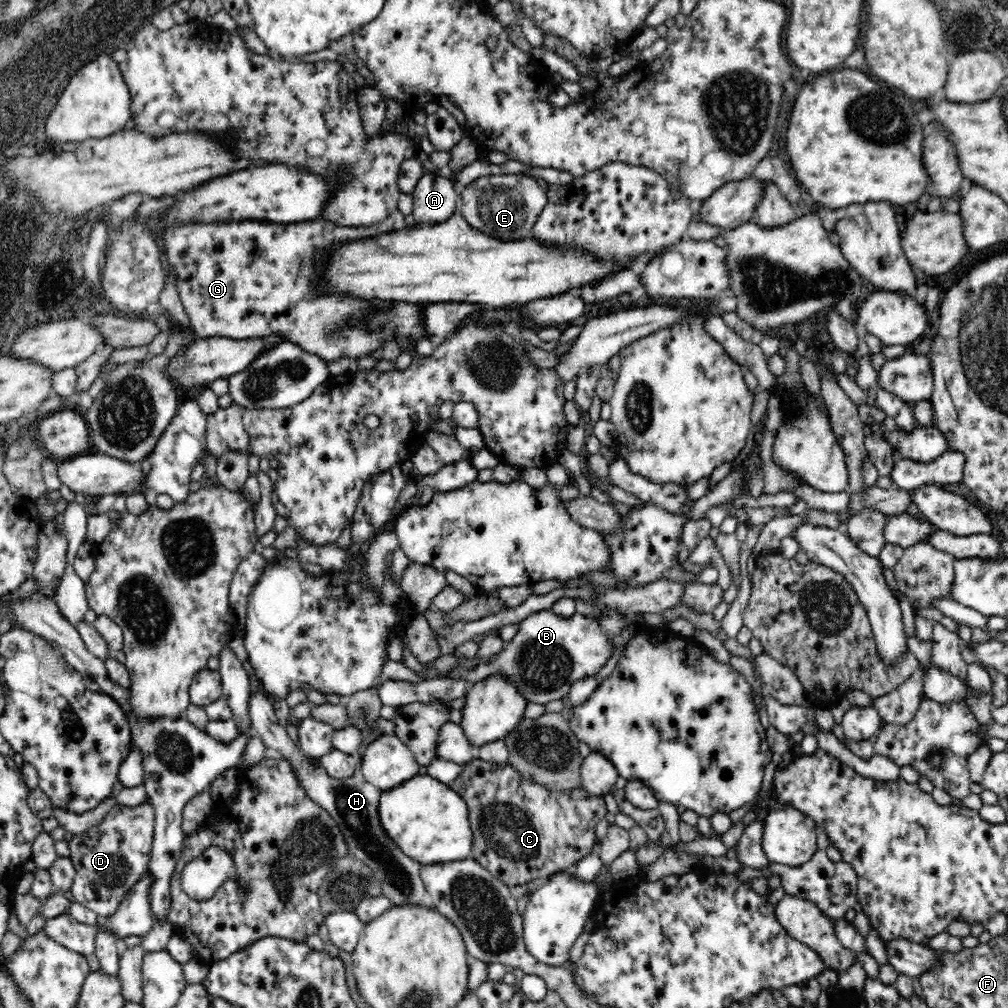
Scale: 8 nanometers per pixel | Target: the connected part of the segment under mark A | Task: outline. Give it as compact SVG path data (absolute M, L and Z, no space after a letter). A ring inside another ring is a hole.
M426 173L411 194L414 199L411 219L420 225L446 222L456 212L458 191L448 178Z

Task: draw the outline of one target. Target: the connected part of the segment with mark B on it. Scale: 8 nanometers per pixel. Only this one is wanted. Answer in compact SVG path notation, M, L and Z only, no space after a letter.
M549 609L538 610L518 624L512 640L505 642L488 664L472 670L451 670L444 675L466 677L470 686L488 676L499 676L513 684L527 702L545 705L566 695L575 680L598 672L611 658L612 652L614 649L600 631L597 619L585 618L577 613L572 617L562 617Z

